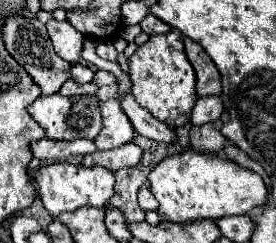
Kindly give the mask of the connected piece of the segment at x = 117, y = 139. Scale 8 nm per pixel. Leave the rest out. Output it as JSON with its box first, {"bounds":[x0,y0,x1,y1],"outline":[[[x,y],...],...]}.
{"bounds":[94,99,134,151],"outline":[[[118,99],[100,101],[100,113],[102,113],[102,131],[94,141],[100,151],[108,151],[132,141],[134,127],[128,121],[126,113],[122,111]]]}

